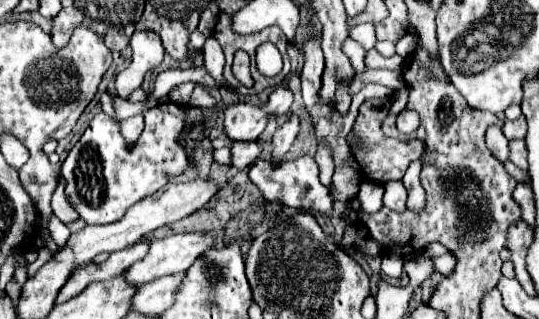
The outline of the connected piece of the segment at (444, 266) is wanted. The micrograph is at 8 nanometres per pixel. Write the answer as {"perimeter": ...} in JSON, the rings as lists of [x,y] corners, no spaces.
{"perimeter":[[[420,251],[420,255],[422,255],[424,259],[430,259],[432,265],[434,265],[434,269],[436,269],[438,273],[442,273],[442,275],[448,275],[448,273],[454,269],[454,263],[456,263],[456,259],[452,257],[452,253],[430,255],[428,251]]]}

